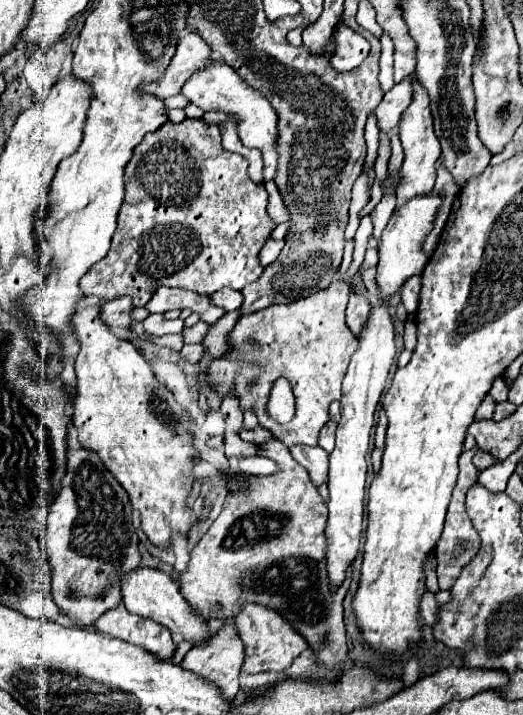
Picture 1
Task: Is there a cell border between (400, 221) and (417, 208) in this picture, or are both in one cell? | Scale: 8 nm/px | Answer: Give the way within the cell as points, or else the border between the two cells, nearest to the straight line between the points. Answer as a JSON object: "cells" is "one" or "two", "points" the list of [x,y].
{"cells":"one","points":[[408,217]]}

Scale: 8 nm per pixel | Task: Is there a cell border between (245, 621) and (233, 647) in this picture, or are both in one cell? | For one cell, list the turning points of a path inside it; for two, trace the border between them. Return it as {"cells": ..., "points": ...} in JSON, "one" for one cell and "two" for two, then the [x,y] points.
{"cells":"two","points":[[233,621],[236,624],[241,640],[244,642],[245,645],[245,661],[242,665],[241,672]]}

